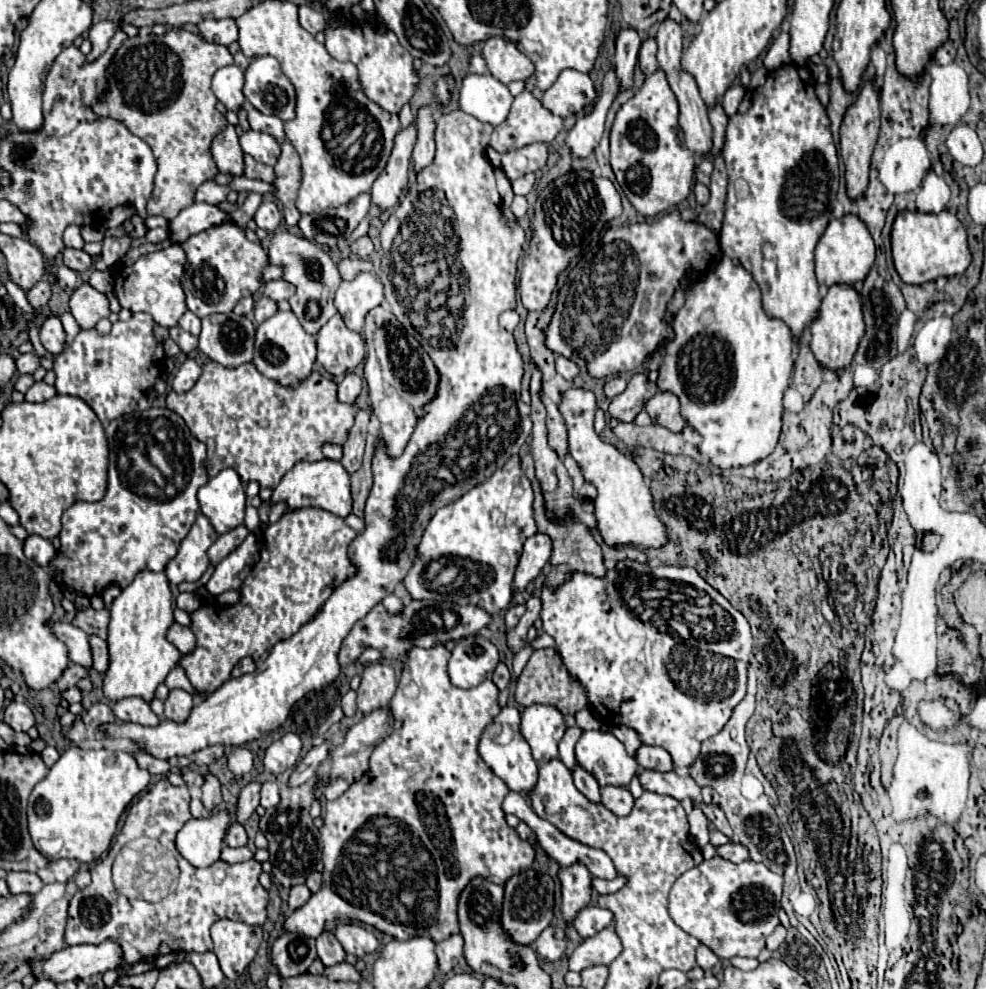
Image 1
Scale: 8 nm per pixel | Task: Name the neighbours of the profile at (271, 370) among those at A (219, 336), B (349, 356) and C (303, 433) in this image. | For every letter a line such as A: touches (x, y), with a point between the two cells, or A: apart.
A: touches (254, 342)
B: touches (316, 349)
C: touches (275, 381)

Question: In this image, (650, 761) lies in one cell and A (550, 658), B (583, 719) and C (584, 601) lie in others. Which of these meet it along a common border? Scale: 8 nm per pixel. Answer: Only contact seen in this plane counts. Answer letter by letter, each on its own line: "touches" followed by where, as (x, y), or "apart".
A: apart
B: apart
C: touches (662, 748)

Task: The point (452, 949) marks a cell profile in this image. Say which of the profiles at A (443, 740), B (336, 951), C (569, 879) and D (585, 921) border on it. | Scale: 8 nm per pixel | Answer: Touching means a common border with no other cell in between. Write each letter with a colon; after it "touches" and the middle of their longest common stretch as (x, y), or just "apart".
A: touches (447, 938)
B: apart
C: apart
D: apart

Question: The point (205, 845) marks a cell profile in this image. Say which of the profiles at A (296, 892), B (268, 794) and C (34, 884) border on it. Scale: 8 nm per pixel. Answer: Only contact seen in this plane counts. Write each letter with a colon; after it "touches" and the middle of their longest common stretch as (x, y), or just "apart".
A: apart
B: apart
C: apart

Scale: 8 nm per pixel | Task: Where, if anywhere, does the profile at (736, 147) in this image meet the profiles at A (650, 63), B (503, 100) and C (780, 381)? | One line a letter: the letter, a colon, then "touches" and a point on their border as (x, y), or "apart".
A: apart
B: apart
C: touches (761, 297)

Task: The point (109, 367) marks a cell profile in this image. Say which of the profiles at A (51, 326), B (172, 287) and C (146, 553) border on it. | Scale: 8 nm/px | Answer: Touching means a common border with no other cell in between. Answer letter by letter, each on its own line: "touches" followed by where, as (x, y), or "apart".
A: touches (63, 350)
B: touches (148, 313)
C: touches (114, 419)

